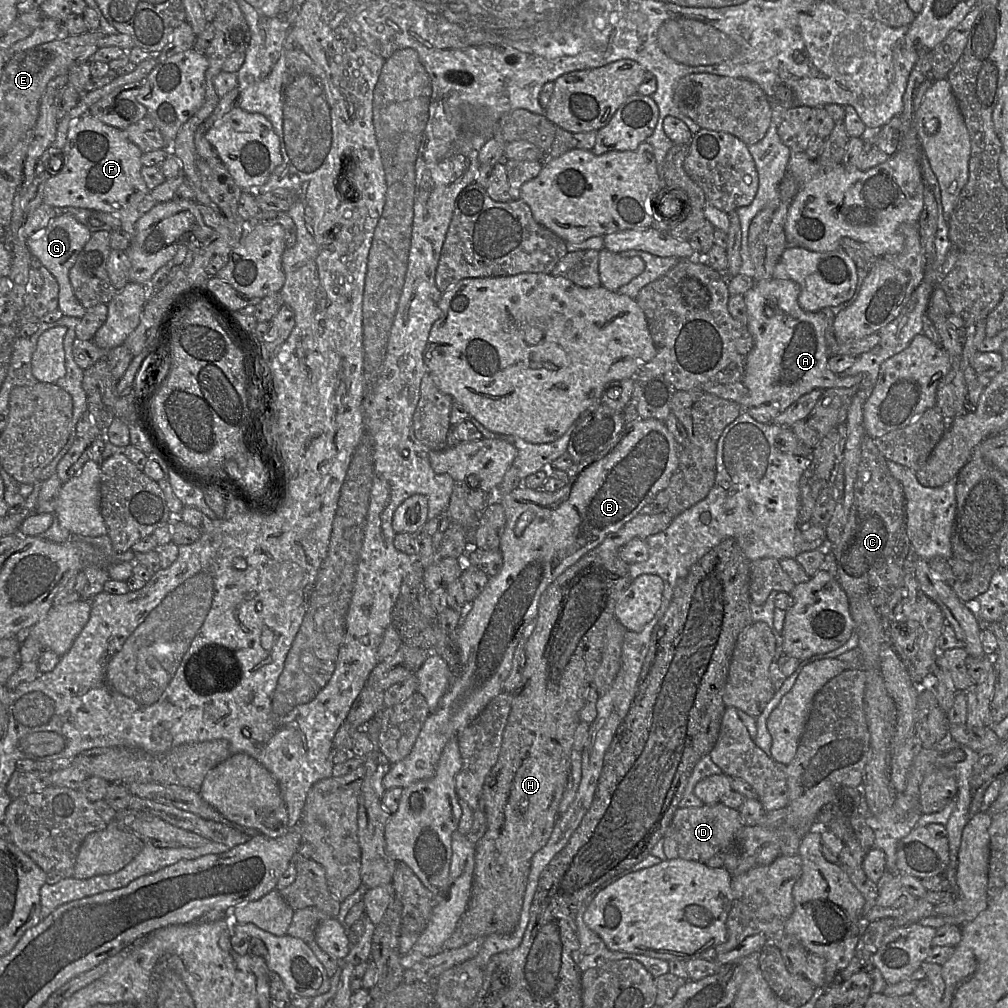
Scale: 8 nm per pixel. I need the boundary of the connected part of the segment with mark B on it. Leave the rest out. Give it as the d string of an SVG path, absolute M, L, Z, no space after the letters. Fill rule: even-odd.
M639 418L626 426L614 448L608 448L575 465L569 471L569 481L562 489L547 492L523 485L507 494L495 494L496 501L501 503L506 516L506 525L500 540L502 568L496 576L489 577L480 595L469 603L467 615L457 630L451 633L459 650L462 669L441 698L437 709L427 717L411 752L393 764L384 775L382 784L386 790L394 787L406 788L416 781L434 776L446 743L470 724L503 691L503 683L512 669L514 652L523 637L524 629L536 619L542 593L567 568L598 547L609 534L615 533L641 513L641 509L658 492L668 487L678 467L680 448L664 422L654 418Z

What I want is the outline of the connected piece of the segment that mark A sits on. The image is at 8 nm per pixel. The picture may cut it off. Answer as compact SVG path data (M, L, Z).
M772 277L755 282L753 287L743 295L747 305L747 328L752 335L754 344L746 359L742 383L748 390L748 396L746 403L742 404L741 410L760 423L772 423L774 418L784 412L792 403L814 389L849 388L861 384L864 379L863 374L840 377L829 369L830 355L825 340L825 311L804 311L798 303L799 293L800 286L793 280Z

